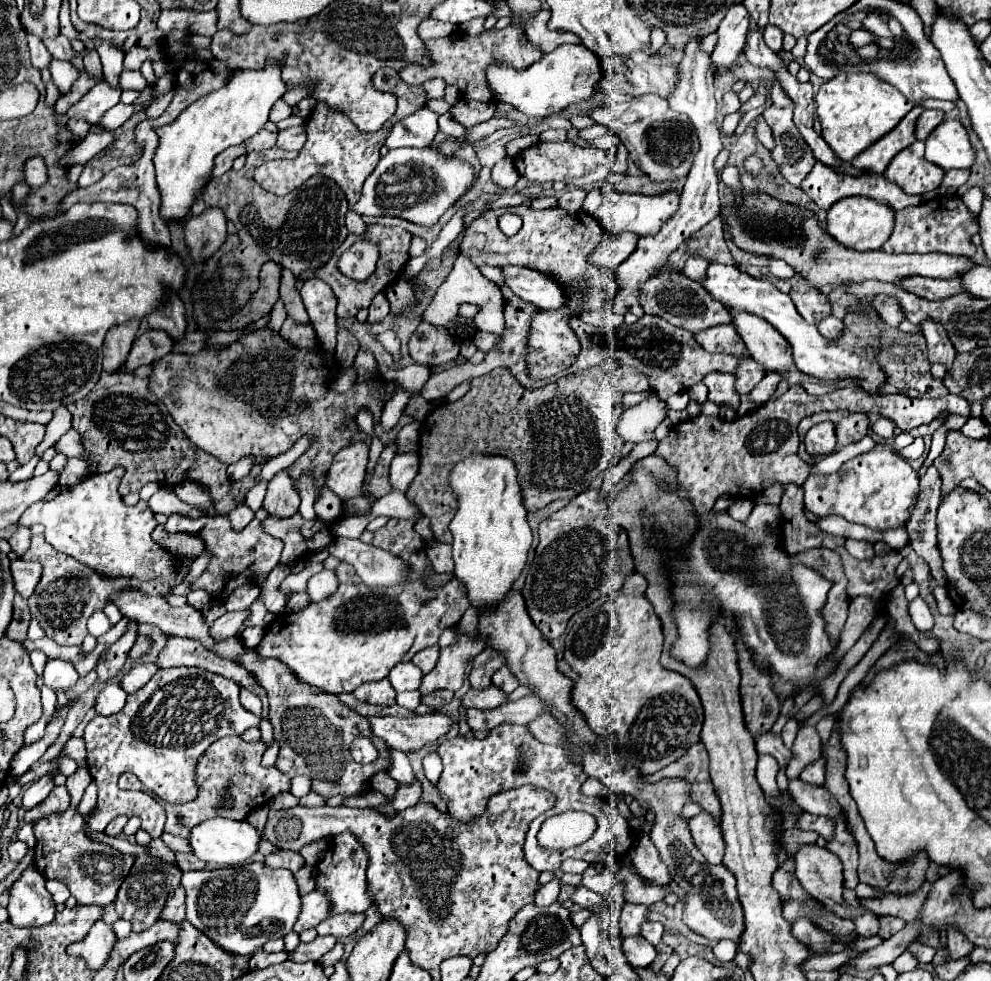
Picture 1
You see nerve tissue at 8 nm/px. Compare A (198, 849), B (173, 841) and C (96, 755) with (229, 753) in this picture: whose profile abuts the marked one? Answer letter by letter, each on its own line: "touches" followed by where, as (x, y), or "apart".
A: touches (211, 818)
B: touches (175, 835)
C: touches (195, 780)

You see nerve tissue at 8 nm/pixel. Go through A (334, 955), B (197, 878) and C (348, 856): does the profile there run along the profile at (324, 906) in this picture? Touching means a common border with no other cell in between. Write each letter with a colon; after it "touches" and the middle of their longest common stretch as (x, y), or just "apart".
A: apart
B: touches (299, 914)
C: touches (328, 896)

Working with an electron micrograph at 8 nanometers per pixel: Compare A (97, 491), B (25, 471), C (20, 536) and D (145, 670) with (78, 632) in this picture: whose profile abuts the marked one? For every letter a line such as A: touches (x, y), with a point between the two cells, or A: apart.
A: touches (70, 555)
B: apart
C: touches (28, 546)
D: apart

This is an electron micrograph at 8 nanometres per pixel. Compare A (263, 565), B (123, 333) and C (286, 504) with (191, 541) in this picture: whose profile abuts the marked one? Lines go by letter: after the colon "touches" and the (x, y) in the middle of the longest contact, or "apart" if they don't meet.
A: touches (186, 532)
B: apart
C: apart

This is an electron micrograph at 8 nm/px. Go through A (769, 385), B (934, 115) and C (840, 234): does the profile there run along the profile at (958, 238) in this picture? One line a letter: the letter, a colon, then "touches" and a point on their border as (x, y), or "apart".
A: apart
B: apart
C: touches (892, 229)

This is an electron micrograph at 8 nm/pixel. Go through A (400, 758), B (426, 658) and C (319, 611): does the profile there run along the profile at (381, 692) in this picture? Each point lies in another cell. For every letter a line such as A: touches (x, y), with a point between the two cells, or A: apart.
A: apart
B: apart
C: touches (369, 681)

